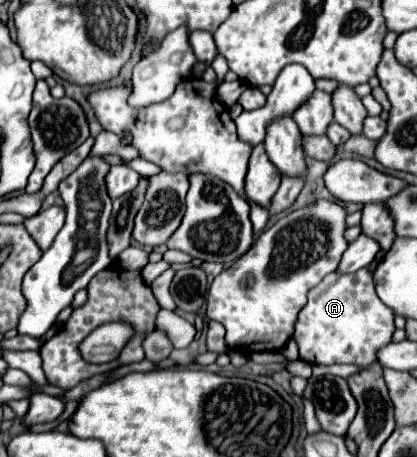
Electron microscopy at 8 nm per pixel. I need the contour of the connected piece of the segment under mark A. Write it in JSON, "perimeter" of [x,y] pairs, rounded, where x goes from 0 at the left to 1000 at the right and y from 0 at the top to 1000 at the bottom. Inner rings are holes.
{"perimeter":[[[868,586],[849,600],[787,600],[772,608],[767,621],[758,621],[739,639],[739,661],[719,678],[710,713],[705,713],[705,740],[719,761],[719,783],[743,796],[854,796],[854,801],[882,801],[902,788],[902,770],[911,757],[926,757],[940,748],[945,726],[945,683],[911,661],[892,595],[882,586]]]}

